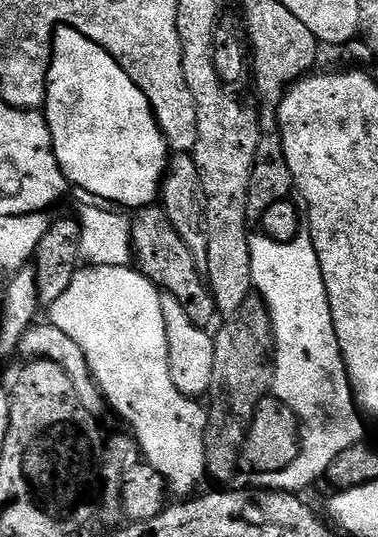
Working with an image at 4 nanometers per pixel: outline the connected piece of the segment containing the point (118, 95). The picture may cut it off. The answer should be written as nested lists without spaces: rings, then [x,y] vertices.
[[[57,27],[54,30],[44,114],[52,137],[54,156],[67,184],[74,186],[75,183],[80,190],[110,203],[106,205],[117,205],[119,208],[149,207],[159,198],[168,170],[168,148],[148,97],[144,97],[136,81],[120,69],[120,65],[103,47],[71,27]]]

